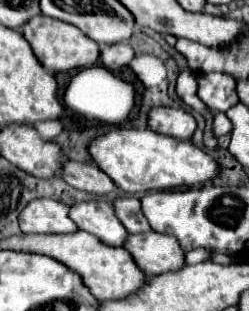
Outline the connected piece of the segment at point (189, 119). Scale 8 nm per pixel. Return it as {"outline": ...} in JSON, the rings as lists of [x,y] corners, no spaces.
{"outline":[[[156,107],[150,111],[148,125],[152,131],[188,141],[196,131],[196,119],[182,107]]]}

